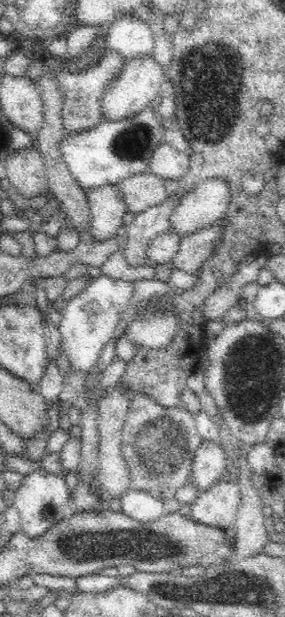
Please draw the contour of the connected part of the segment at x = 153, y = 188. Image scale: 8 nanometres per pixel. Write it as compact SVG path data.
M149 172L125 179L117 183L116 187L123 191L129 212L136 214L161 206L169 196L165 181Z

